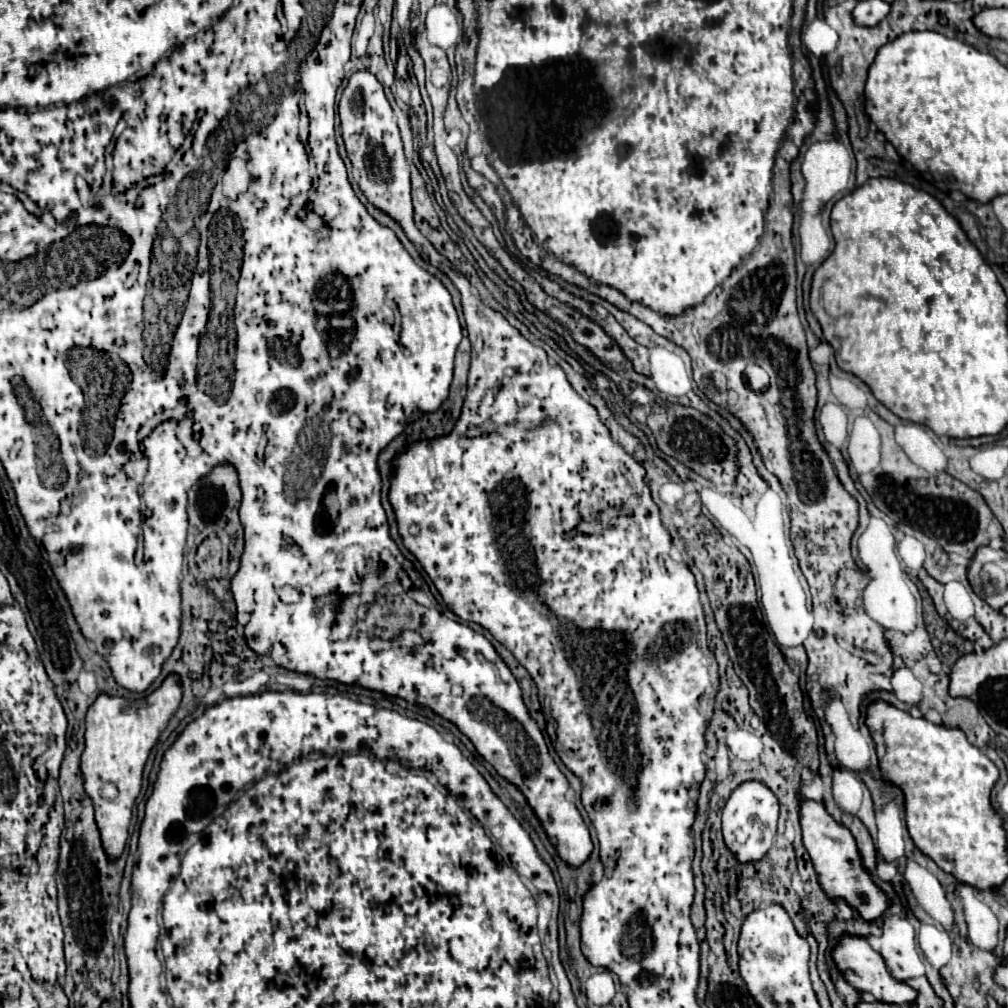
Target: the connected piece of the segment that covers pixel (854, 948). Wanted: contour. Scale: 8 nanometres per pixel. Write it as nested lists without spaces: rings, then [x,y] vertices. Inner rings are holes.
[[[842,937],[840,945],[834,949],[834,961],[838,963],[840,971],[844,973],[846,981],[854,985],[862,993],[870,993],[876,1001],[882,1003],[894,1003],[894,1005],[912,1005],[918,999],[918,991],[906,985],[904,981],[898,981],[888,971],[882,955],[870,947],[870,943],[862,937]]]

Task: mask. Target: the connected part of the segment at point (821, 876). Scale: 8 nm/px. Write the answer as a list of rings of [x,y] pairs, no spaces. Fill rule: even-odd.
[[[802,799],[800,803],[800,823],[802,823],[802,835],[804,835],[804,847],[810,853],[812,865],[818,875],[818,883],[822,891],[828,895],[828,899],[836,905],[846,903],[852,907],[864,921],[876,921],[882,917],[882,913],[892,905],[888,895],[872,881],[872,875],[862,865],[862,855],[856,845],[854,835],[840,823],[836,823],[822,803]]]

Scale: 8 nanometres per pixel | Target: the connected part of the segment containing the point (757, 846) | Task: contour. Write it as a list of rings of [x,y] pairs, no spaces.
[[[752,779],[736,787],[722,809],[722,833],[728,849],[736,857],[764,857],[776,839],[778,809],[778,799],[766,783]]]

